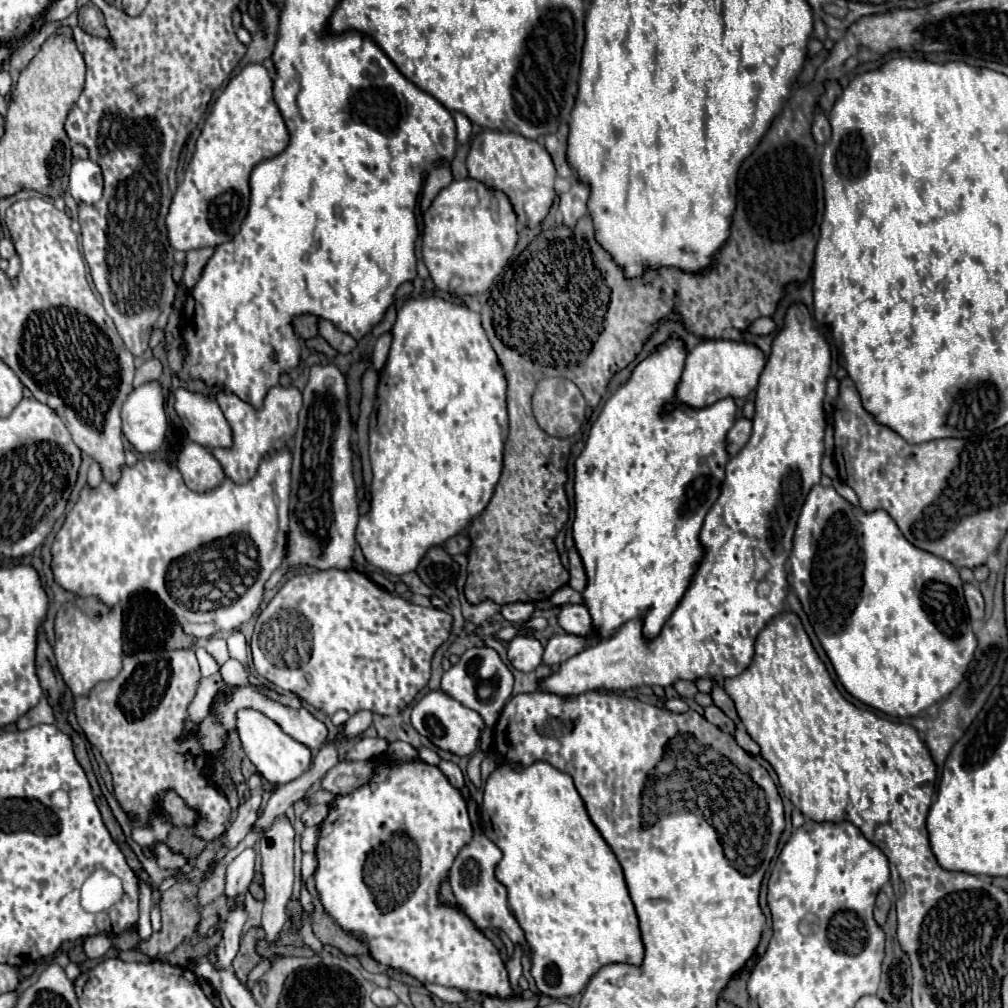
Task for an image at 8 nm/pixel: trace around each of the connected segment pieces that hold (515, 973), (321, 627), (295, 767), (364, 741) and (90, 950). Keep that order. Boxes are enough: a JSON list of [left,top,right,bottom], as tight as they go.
[[508,945,522,999],[252,571,452,717],[236,709,312,785],[348,737,388,761],[84,935,112,959]]

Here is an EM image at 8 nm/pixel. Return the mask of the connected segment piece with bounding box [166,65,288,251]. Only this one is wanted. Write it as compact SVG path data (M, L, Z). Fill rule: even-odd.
M246 65L236 77L232 77L222 91L222 95L216 99L202 133L196 141L196 151L192 155L192 161L184 173L184 181L178 185L166 225L168 225L168 237L174 249L180 251L192 251L200 247L212 247L222 245L224 241L232 241L236 233L240 231L240 225L248 213L248 201L250 201L250 173L252 169L278 153L282 153L288 145L288 129L284 125L284 119L274 103L272 93L272 79L264 65Z

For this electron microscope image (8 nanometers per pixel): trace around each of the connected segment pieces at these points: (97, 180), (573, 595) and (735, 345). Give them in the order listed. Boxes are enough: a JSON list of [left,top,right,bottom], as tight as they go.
[[70,159,102,203],[550,585,583,606],[676,341,766,407]]

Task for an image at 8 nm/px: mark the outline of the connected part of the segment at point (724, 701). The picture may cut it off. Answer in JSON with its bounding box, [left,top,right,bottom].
[710,683,740,723]

